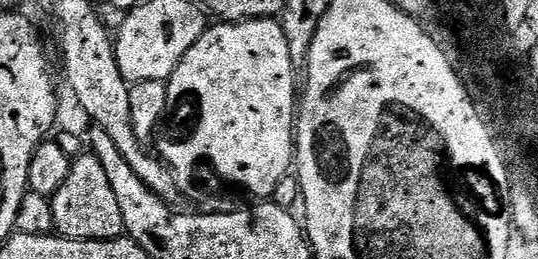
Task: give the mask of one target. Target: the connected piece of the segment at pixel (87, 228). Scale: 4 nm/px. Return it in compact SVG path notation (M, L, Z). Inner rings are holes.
M83 154L71 163L68 179L56 190L50 205L57 235L73 240L111 240L126 231L124 214L120 214L120 202L116 202L108 174L92 154Z

